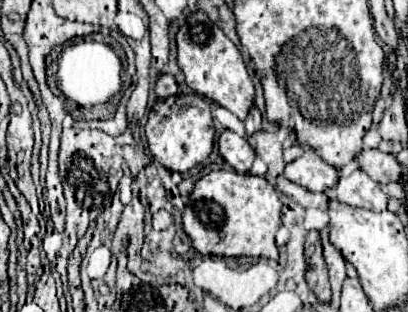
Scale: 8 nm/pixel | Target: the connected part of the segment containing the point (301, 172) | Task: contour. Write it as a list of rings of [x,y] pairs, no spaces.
[[[307,149],[299,159],[285,167],[285,177],[313,193],[323,193],[337,185],[337,169],[325,163],[313,149]]]

